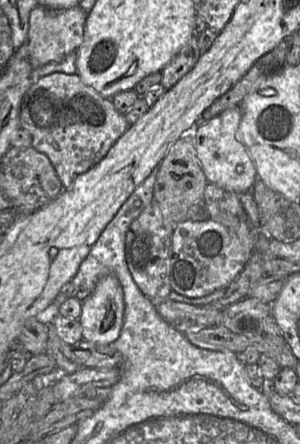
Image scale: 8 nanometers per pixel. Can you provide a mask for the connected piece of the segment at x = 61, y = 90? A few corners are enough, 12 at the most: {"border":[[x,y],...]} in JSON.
{"border":[[78,73],[34,80],[20,128],[64,189],[130,126]]}

